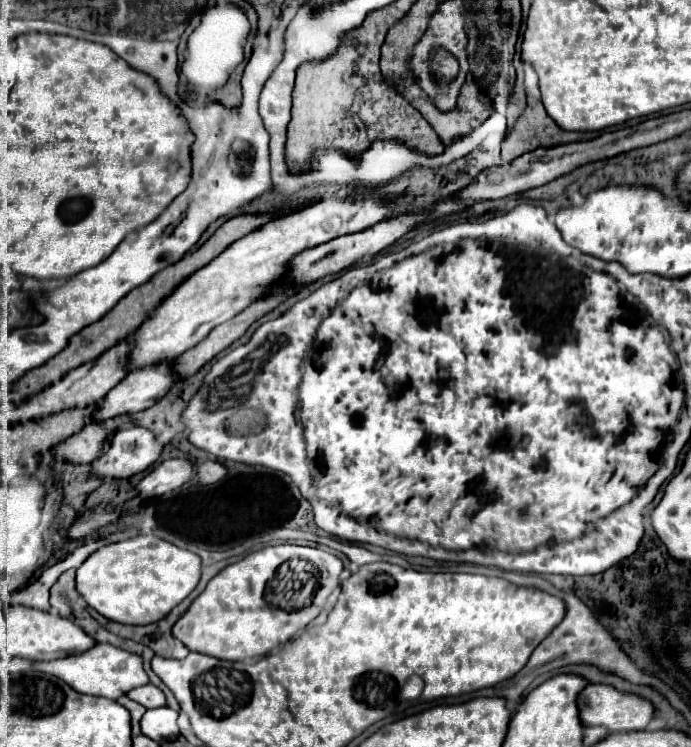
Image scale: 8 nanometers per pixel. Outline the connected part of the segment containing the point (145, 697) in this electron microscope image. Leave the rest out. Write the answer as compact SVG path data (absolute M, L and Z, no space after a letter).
M145 684L141 688L135 688L127 696L131 700L139 702L145 708L161 708L161 706L165 706L165 694L157 686L153 686L153 684Z

